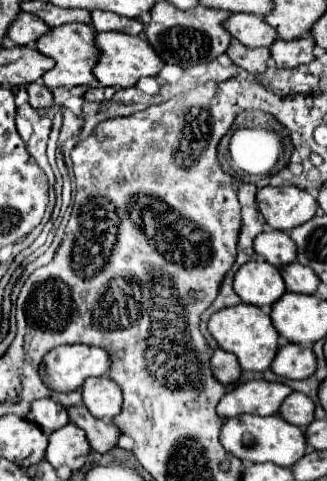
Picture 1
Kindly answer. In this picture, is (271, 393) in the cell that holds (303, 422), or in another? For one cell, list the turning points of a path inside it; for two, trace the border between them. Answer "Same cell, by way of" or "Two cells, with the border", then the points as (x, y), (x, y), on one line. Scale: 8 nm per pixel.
Two cells, with the border (277, 414), (279, 408), (281, 407), (281, 404), (283, 403), (283, 400), (285, 400), (287, 396), (290, 396), (294, 391)

